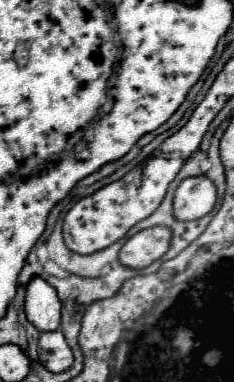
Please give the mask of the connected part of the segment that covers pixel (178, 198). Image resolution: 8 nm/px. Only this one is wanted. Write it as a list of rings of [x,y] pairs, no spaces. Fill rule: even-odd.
[[[207,177],[183,179],[173,197],[173,209],[177,219],[189,221],[207,215],[217,203],[217,187]]]

